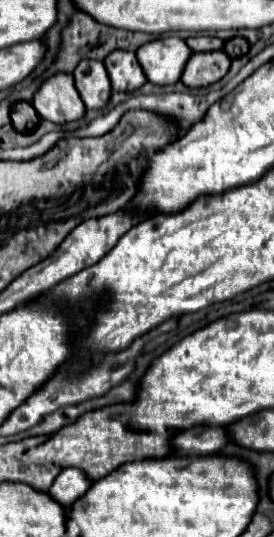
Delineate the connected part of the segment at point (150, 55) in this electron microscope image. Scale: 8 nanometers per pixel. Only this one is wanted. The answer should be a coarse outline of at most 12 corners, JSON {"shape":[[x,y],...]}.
{"shape":[[182,38],[146,42],[136,58],[152,84],[176,84],[192,50]]}

